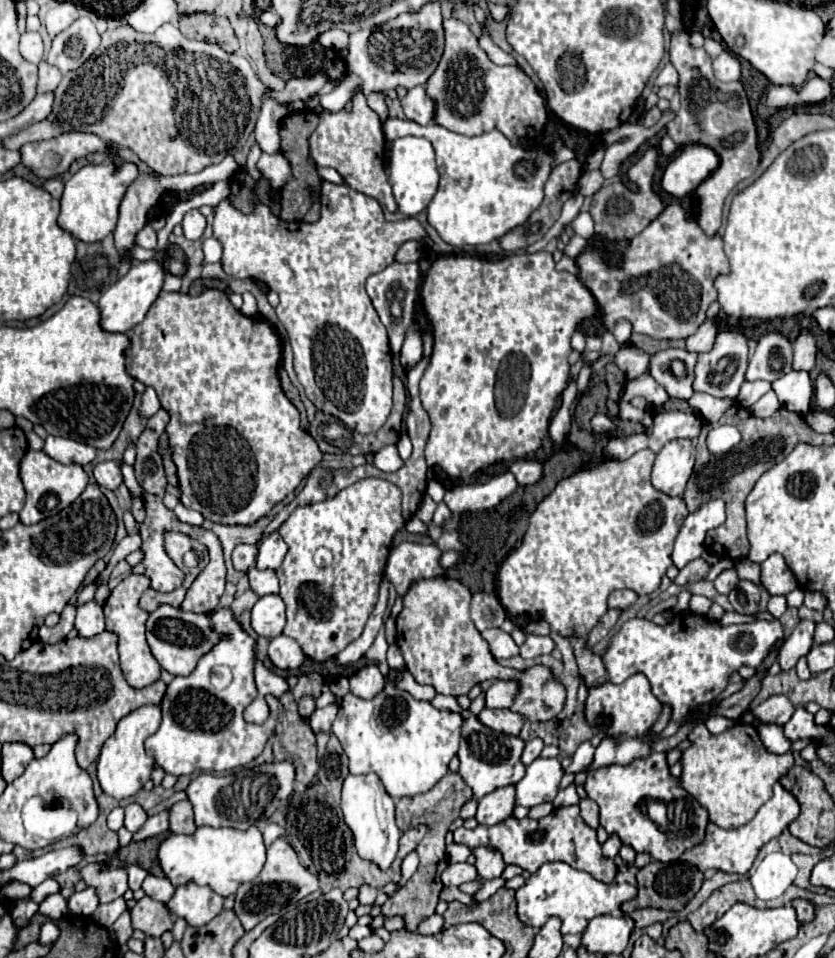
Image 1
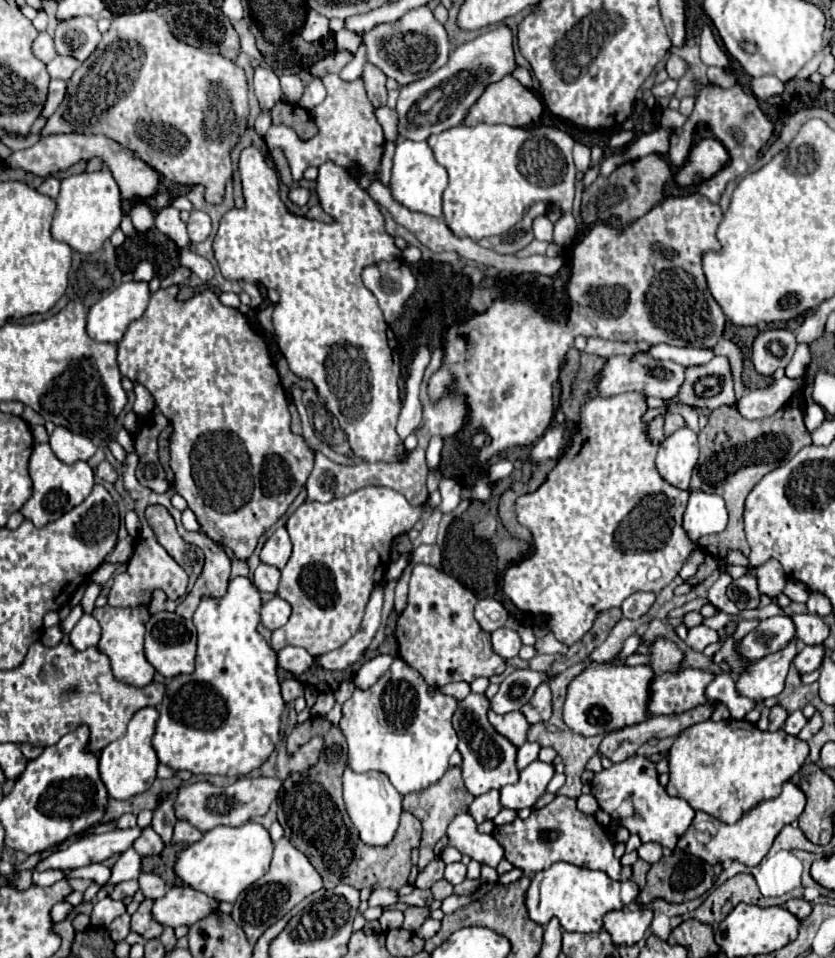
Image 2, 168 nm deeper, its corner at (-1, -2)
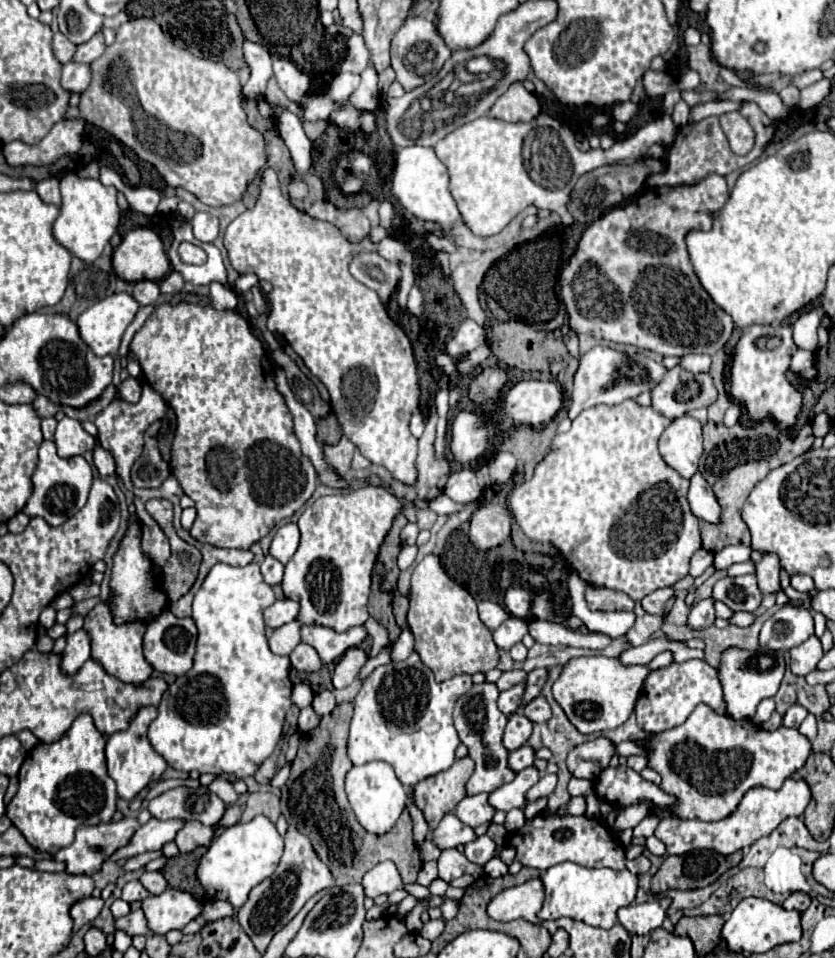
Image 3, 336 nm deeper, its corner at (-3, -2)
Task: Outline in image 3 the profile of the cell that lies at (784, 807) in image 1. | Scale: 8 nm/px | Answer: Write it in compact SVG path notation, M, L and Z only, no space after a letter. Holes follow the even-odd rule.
M787 778L779 790L771 790L771 788L763 788L763 786L751 788L739 802L737 810L719 822L681 820L677 816L667 816L659 822L655 836L667 846L667 854L681 856L681 854L697 850L697 848L709 848L709 850L717 850L719 854L727 856L745 846L751 846L761 836L771 834L777 828L777 824L781 820L785 820L787 816L801 816L809 804L809 800L811 800L811 790L809 790L807 782Z

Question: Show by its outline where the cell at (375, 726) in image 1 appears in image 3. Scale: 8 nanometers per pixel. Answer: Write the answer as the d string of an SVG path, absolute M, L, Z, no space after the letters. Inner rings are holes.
M417 652L407 660L375 668L355 696L347 754L353 764L385 760L395 768L403 786L415 786L427 776L447 770L455 762L459 736L453 726L453 706L473 686L469 674L437 682Z

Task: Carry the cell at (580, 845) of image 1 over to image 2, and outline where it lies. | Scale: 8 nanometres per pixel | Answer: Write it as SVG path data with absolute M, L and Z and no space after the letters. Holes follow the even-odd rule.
M557 796L545 808L533 812L527 820L517 818L511 824L495 826L491 834L505 850L505 858L523 872L539 872L551 864L563 860L579 868L601 870L613 880L621 880L623 866L613 856L613 840L609 830L599 826L595 816L585 816L577 810L577 800L569 796Z

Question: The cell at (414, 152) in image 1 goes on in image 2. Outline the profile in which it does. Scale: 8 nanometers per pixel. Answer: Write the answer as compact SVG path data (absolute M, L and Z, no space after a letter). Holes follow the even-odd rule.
M403 140L397 144L393 170L391 170L391 194L397 202L413 212L441 218L441 194L447 188L447 170L437 164L427 142Z

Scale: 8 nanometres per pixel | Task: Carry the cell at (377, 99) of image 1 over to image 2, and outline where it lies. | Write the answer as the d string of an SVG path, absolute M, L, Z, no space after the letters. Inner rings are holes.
M365 62L365 68L363 68L363 78L365 78L365 90L367 90L367 96L373 104L373 108L381 108L387 104L387 90L385 90L385 80L387 76L375 68L373 64Z

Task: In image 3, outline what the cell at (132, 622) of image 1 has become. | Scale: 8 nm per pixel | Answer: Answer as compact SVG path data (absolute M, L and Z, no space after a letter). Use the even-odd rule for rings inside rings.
M97 604L85 616L85 624L83 624L83 630L91 638L91 658L97 660L109 676L115 676L129 684L143 684L153 672L153 668L143 658L143 648L141 648L145 628L147 628L145 622L129 622L115 626L111 622L111 610L107 608L107 604Z

